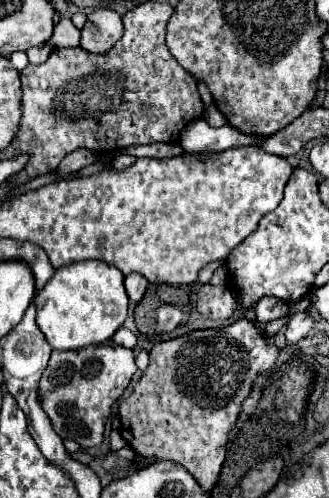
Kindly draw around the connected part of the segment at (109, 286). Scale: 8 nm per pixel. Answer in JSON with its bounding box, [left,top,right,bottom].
[37,262,129,350]

